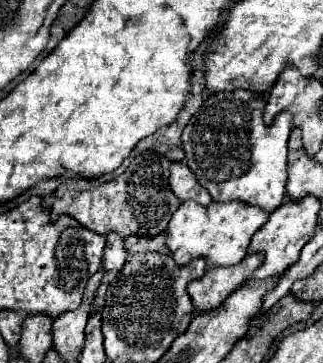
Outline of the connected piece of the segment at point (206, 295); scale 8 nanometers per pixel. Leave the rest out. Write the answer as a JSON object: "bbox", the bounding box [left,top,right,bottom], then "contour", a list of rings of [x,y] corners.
{"bbox":[188,254,262,312],"contour":[[[260,254],[246,256],[240,264],[230,268],[214,268],[204,278],[188,284],[188,296],[192,298],[194,312],[208,312],[220,306],[234,290],[238,290],[250,274],[262,264]]]}

